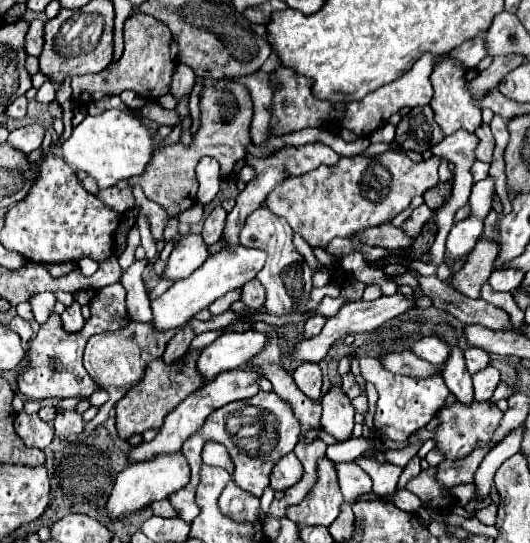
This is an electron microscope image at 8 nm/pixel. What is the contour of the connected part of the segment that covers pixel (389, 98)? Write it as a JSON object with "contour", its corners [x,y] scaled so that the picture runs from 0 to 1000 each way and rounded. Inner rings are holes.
{"contour":[[[798,101],[779,120],[779,127],[772,134],[757,138],[757,145],[745,145],[742,153],[730,153],[726,160],[715,160],[711,168],[689,175],[681,186],[632,193],[636,201],[651,201],[651,215],[643,223],[643,234],[662,238],[677,252],[692,252],[711,234],[719,234],[723,227],[730,227],[730,219],[742,208],[749,208],[753,201],[760,201],[760,197],[787,197],[787,193],[809,193],[809,186],[813,186],[813,149],[809,149],[809,138],[813,138],[821,116],[825,116],[825,109],[817,109],[813,101]]]}

